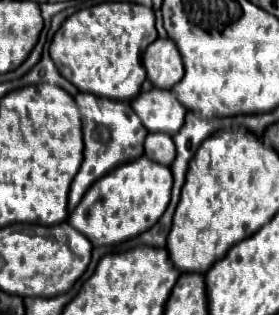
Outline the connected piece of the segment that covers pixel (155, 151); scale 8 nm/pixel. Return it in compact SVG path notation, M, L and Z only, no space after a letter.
M148 133L144 141L144 155L152 157L152 161L160 161L162 165L170 165L176 157L172 137L164 133Z

